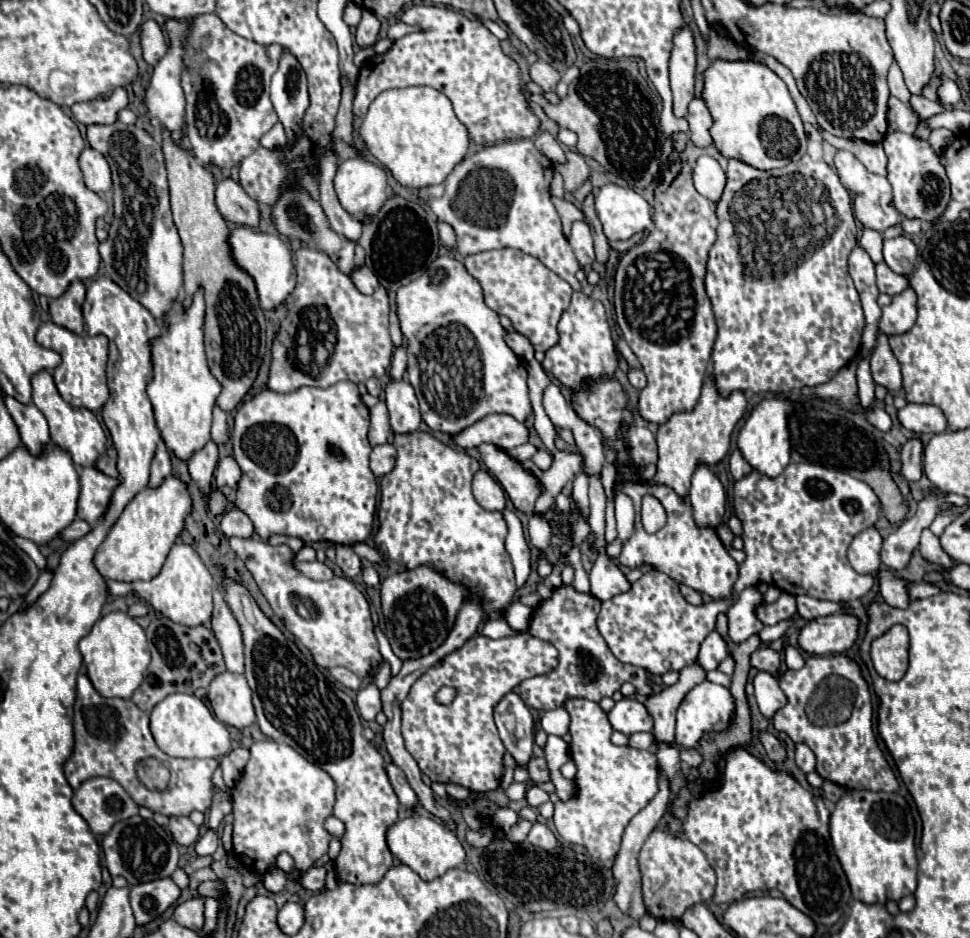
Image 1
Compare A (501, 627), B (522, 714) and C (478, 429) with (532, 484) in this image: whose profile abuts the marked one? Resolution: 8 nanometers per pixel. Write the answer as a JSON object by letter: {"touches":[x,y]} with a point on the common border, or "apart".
{"A":"apart","B":"apart","C":{"touches":[491,444]}}

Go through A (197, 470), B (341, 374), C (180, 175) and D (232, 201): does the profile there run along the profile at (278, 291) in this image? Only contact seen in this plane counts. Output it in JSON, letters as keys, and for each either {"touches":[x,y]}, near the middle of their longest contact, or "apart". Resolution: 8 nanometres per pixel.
{"A":"apart","B":{"touches":[296,276]},"C":{"touches":[243,270]},"D":{"touches":[243,225]}}

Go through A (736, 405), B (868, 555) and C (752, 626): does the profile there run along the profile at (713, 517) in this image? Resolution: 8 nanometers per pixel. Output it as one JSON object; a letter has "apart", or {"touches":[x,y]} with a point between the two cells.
{"A":{"touches":[692,476]},"B":"apart","C":"apart"}

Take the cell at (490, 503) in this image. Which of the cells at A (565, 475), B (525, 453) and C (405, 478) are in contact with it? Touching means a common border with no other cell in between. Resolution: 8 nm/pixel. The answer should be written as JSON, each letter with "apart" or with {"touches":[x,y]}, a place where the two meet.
{"A":"apart","B":"apart","C":{"touches":[475,497]}}

